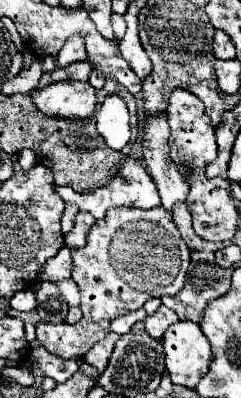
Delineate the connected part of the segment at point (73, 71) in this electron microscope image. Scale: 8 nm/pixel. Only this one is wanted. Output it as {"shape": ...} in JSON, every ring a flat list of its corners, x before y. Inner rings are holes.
{"shape":[[75,62,75,64,67,66,67,68,55,68,53,72,41,76,39,86,35,90,41,90,41,86,49,86,49,84,59,82,59,80,87,80,89,72,91,72,89,62]]}

